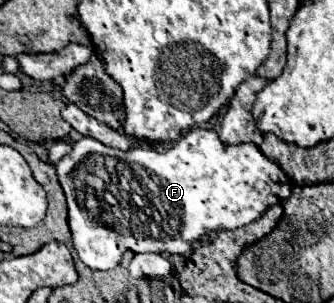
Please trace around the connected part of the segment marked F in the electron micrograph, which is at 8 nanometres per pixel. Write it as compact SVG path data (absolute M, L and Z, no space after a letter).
M193 126L175 144L163 148L163 152L161 150L155 150L155 148L131 148L127 152L121 152L117 148L111 148L111 146L101 144L95 138L81 138L81 140L75 140L71 154L63 156L55 168L57 168L59 182L61 182L61 186L65 190L65 196L67 196L69 228L71 228L73 246L77 250L81 262L85 266L89 266L91 270L113 270L121 262L125 250L131 250L131 252L157 252L157 254L185 254L195 240L199 240L203 234L207 234L211 230L235 230L239 226L247 226L249 222L257 220L259 216L263 216L263 212L269 206L287 200L291 196L291 188L293 188L293 182L283 172L283 168L277 166L273 160L269 160L259 150L257 144L253 144L253 142L243 142L243 144L235 144L235 146L233 144L223 144L213 128L199 128L199 126Z

